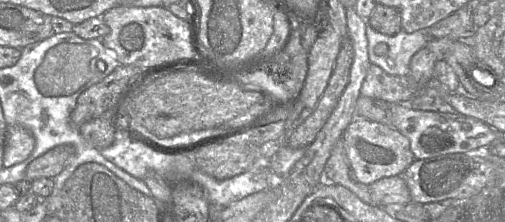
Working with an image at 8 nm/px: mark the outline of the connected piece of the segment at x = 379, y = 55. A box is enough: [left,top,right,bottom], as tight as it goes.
[365,22,434,75]

